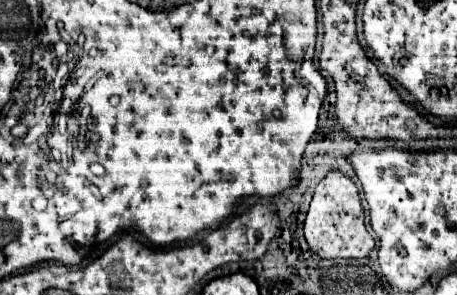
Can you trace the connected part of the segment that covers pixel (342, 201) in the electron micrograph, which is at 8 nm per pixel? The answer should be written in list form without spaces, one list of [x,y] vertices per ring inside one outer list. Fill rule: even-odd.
[[[334,170],[318,184],[304,222],[304,236],[310,248],[322,258],[364,258],[374,248],[376,242],[366,230],[358,188],[342,172]]]

